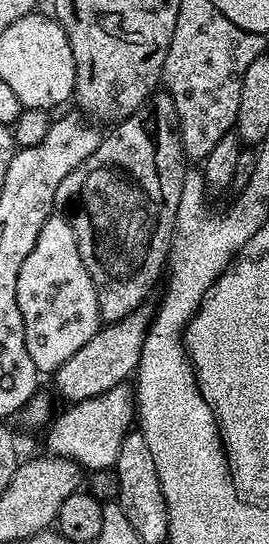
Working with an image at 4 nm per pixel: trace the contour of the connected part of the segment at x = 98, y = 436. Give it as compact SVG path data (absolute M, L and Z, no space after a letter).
M128 383L120 384L95 398L70 403L66 408L69 409L48 425L44 451L74 460L89 472L113 468L119 458L119 446L135 424L134 389Z

